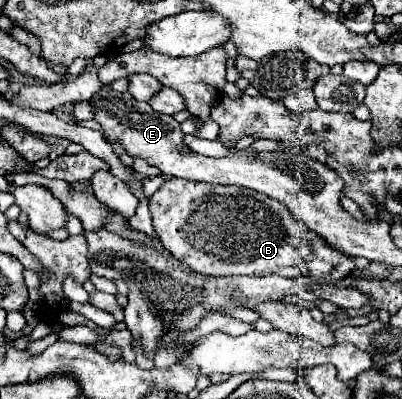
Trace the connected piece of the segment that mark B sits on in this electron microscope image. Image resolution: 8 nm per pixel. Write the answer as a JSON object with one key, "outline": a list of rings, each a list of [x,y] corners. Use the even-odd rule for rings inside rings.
{"outline":[[[170,178],[148,202],[160,242],[182,264],[206,276],[278,274],[288,278],[288,270],[296,268],[298,276],[336,282],[354,270],[354,262],[348,256],[330,248],[318,234],[310,232],[300,220],[294,220],[282,202],[248,188]]]}

